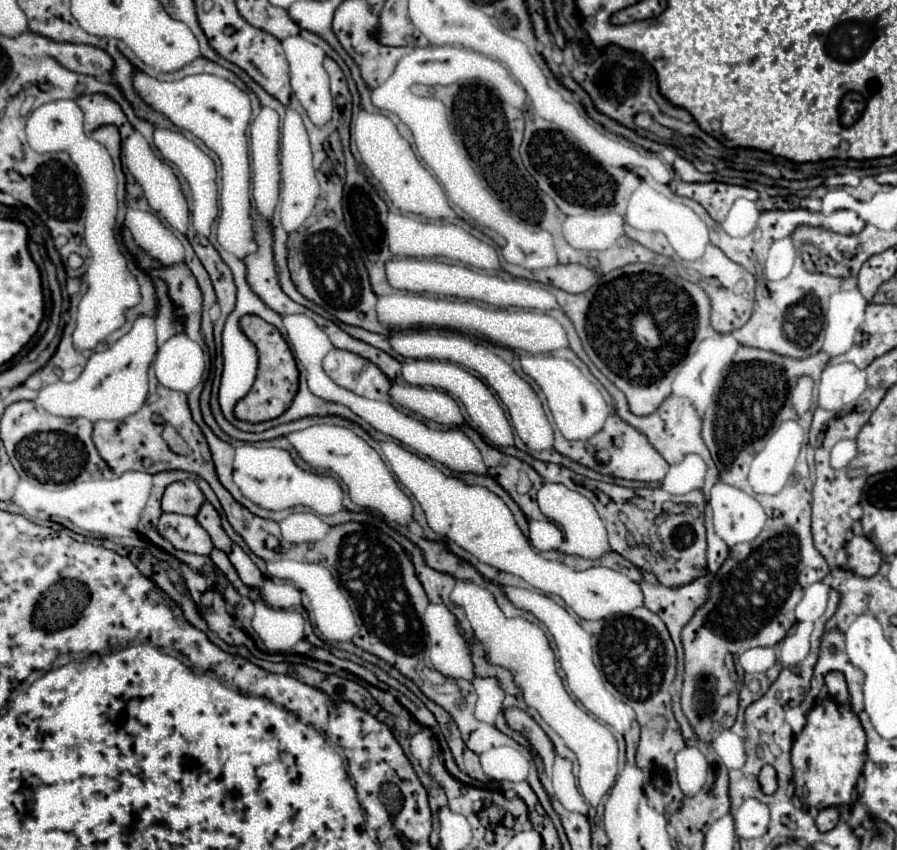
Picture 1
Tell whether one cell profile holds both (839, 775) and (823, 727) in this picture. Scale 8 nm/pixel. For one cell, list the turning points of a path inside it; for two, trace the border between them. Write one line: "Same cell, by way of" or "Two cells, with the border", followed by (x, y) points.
Same cell, by way of (824, 751)

